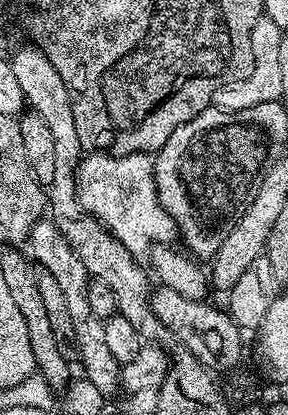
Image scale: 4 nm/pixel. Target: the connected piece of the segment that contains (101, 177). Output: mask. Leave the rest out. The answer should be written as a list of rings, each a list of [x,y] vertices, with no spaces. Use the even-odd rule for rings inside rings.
[[[90,153],[85,156],[78,164],[76,172],[78,180],[78,200],[82,202],[82,208],[87,215],[93,215],[107,231],[110,232],[114,238],[118,239],[123,245],[124,249],[128,249],[130,254],[138,257],[141,256],[141,251],[149,252],[155,245],[170,245],[173,244],[173,239],[176,239],[176,228],[174,226],[174,219],[168,217],[168,213],[164,209],[164,205],[160,205],[158,194],[156,193],[156,181],[154,180],[154,161],[150,155],[116,155],[113,153]]]

